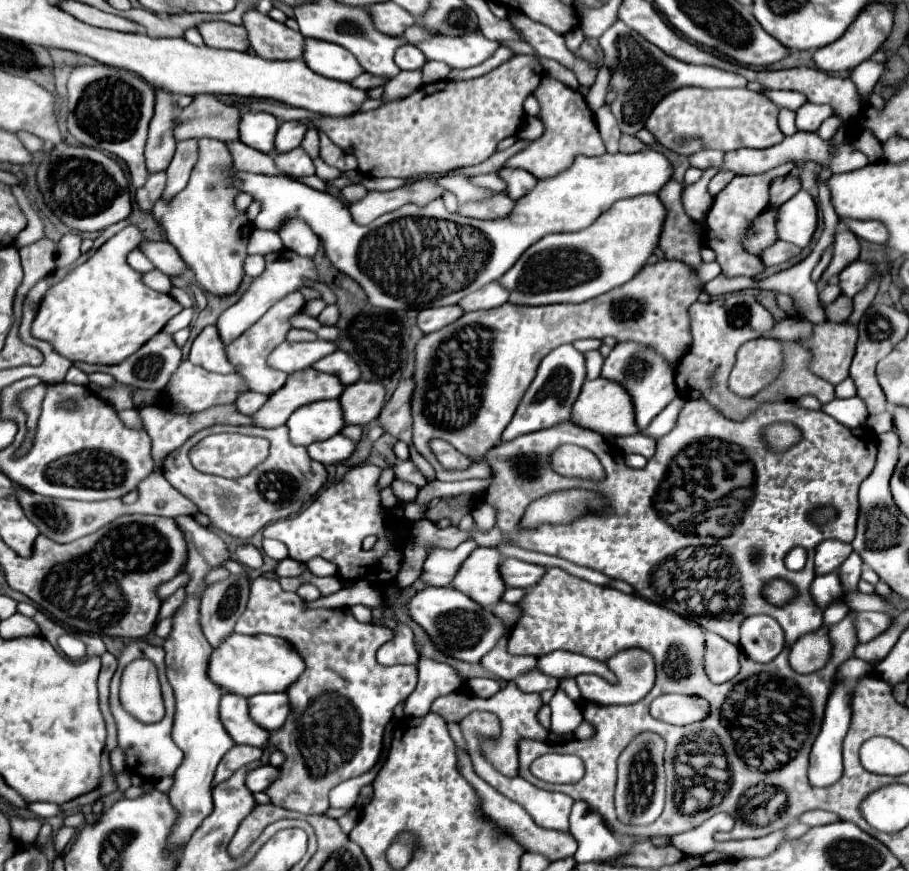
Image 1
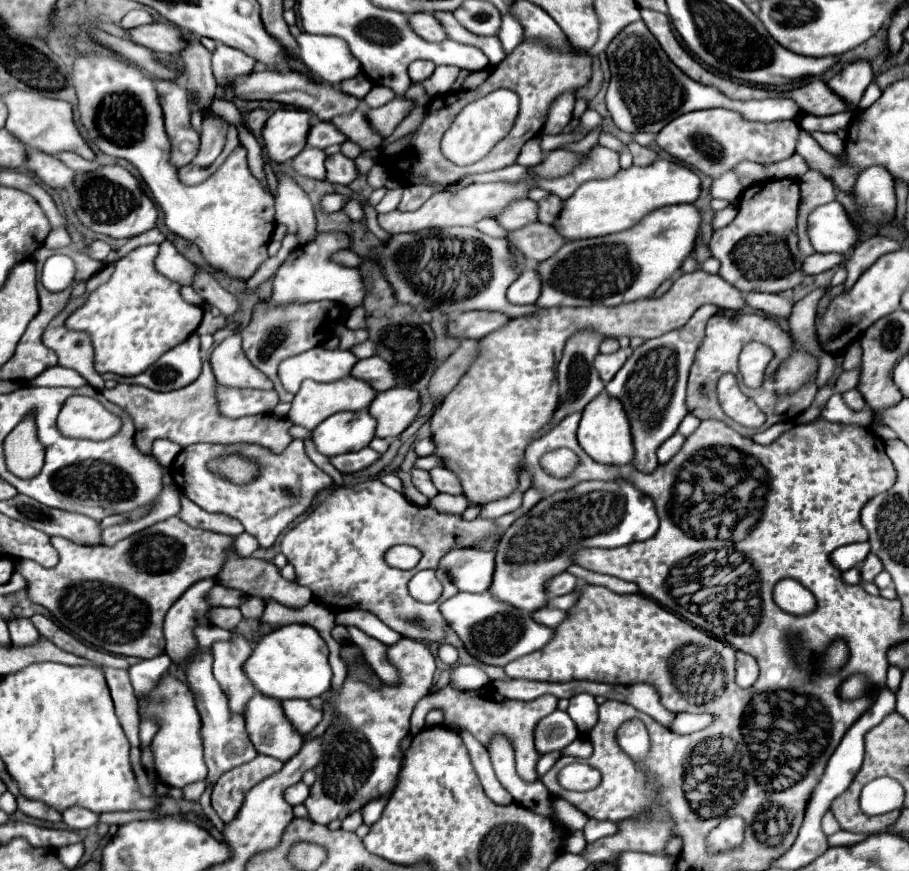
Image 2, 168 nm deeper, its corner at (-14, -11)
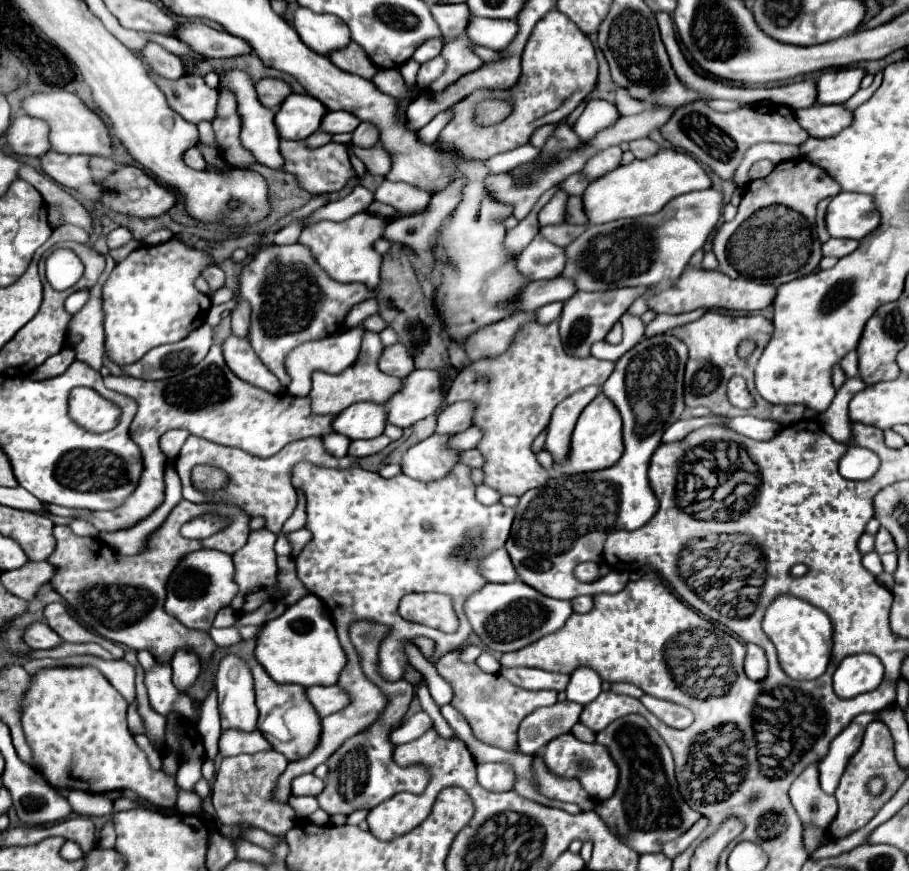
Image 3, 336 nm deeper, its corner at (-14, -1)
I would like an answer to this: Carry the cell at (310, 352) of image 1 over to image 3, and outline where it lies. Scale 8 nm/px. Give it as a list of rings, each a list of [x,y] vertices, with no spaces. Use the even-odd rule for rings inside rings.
[[[352,328],[346,332],[334,334],[330,338],[324,338],[320,342],[306,342],[304,346],[298,346],[296,350],[292,350],[292,354],[288,354],[288,362],[286,362],[288,374],[292,378],[292,382],[288,386],[288,394],[306,396],[310,392],[310,374],[314,370],[322,370],[328,374],[340,374],[342,370],[352,366],[360,354],[362,336],[364,336],[364,328]]]

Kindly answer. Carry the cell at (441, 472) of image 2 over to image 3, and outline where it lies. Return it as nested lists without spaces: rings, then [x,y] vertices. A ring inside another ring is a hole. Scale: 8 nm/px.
[[[466,450],[466,452],[462,452],[460,462],[468,464],[468,466],[472,466],[472,468],[482,468],[482,466],[486,464],[486,462],[484,462],[484,456],[482,456],[480,450]]]

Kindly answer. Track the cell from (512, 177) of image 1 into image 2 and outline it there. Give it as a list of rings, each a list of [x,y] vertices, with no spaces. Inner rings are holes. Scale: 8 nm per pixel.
[[[548,194],[544,200],[538,202],[538,220],[544,224],[552,224],[560,212],[560,196],[556,194]]]

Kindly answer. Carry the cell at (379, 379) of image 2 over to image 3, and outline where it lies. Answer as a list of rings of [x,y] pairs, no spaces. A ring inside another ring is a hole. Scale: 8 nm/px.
[[[402,344],[388,346],[380,358],[380,370],[398,378],[406,378],[414,370],[414,356]]]

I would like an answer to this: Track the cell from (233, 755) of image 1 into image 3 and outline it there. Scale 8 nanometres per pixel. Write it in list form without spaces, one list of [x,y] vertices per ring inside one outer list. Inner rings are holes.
[[[276,750],[224,758],[212,786],[212,802],[216,808],[218,820],[228,826],[234,826],[234,824],[256,826],[270,834],[284,836],[296,824],[296,812],[290,808],[290,804],[276,802],[272,796],[274,796],[276,780],[286,770],[286,766],[288,766],[286,756]]]

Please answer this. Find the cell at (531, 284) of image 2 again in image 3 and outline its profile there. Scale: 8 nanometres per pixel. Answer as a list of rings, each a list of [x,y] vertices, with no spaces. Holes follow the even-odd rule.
[[[536,234],[534,240],[518,256],[518,270],[528,280],[548,280],[562,274],[566,264],[564,248],[548,242],[542,234]]]

